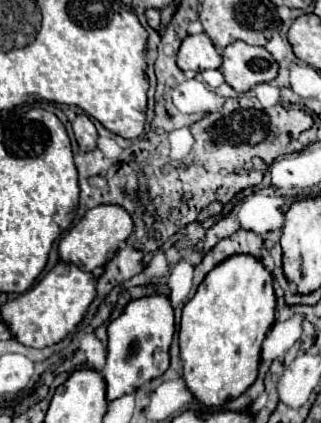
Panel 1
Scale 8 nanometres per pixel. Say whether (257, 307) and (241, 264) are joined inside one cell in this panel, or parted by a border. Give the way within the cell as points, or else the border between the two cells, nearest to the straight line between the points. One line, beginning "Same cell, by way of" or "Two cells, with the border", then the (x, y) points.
Same cell, by way of (253, 306)

